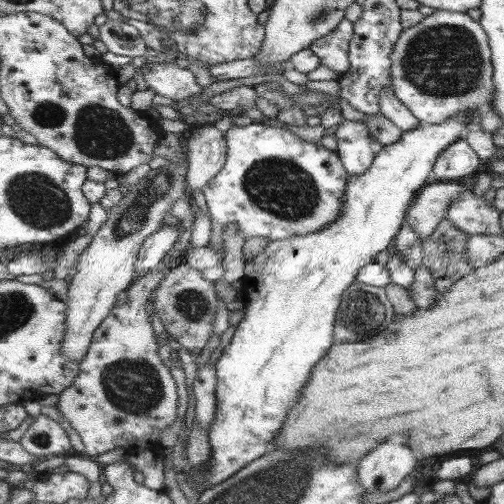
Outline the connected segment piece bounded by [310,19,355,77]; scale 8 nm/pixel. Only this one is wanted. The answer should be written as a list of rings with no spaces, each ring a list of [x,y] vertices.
[[[343,20],[329,35],[315,40],[311,50],[321,58],[322,64],[335,71],[338,77],[349,70],[349,44],[353,38],[353,23]]]

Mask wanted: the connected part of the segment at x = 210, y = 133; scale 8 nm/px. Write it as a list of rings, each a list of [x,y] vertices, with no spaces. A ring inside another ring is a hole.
[[[213,124],[195,125],[185,155],[189,166],[187,186],[189,190],[201,191],[225,166],[228,157],[226,134]]]

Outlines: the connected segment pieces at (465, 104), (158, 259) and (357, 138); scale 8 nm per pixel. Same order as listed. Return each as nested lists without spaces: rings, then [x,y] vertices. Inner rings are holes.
[[[435,11],[417,26],[403,31],[391,58],[391,86],[399,100],[413,111],[423,125],[443,124],[460,112],[470,112],[473,119],[470,120],[469,130],[479,128],[477,114],[481,106],[491,106],[496,91],[490,38],[480,21],[473,20],[467,13]]]
[[[177,224],[163,225],[159,228],[159,232],[155,232],[153,236],[149,236],[145,244],[143,244],[142,252],[139,253],[139,260],[135,268],[137,272],[145,275],[159,266],[162,261],[171,253],[171,250],[181,233]]]
[[[345,120],[335,134],[338,138],[338,153],[350,174],[365,174],[374,163],[382,145],[369,133],[362,120]]]

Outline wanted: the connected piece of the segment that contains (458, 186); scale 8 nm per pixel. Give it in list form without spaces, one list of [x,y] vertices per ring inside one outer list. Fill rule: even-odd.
[[[432,180],[416,197],[407,216],[407,224],[419,234],[419,243],[432,236],[439,224],[447,219],[451,205],[470,186],[454,181]]]

